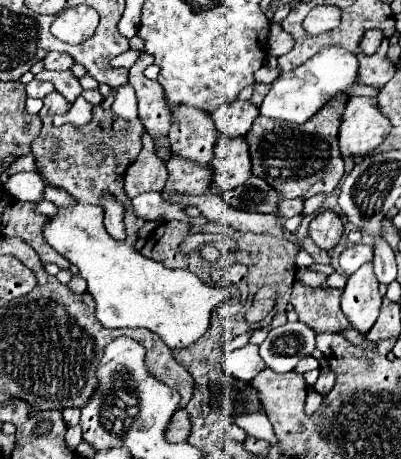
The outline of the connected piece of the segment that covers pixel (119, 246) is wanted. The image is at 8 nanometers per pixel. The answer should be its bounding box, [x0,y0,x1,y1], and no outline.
[44,203,232,349]

